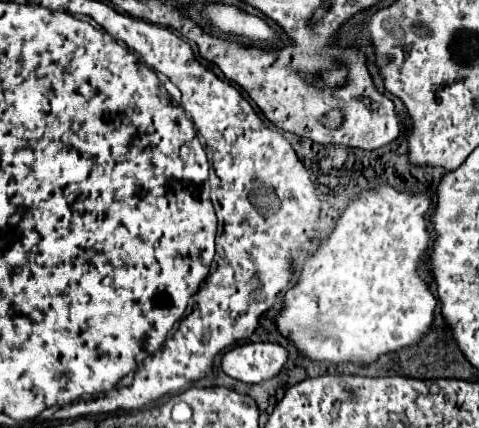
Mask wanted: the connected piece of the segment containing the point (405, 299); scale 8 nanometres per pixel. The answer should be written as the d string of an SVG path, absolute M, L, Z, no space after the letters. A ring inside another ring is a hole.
M392 186L362 192L360 198L344 210L328 240L304 262L298 284L286 292L284 308L276 318L280 334L292 340L304 356L336 364L346 360L370 364L378 360L380 354L416 344L428 332L436 308L436 298L430 294L428 284L416 274L430 240L424 220L428 206L430 198L424 192L398 192Z

